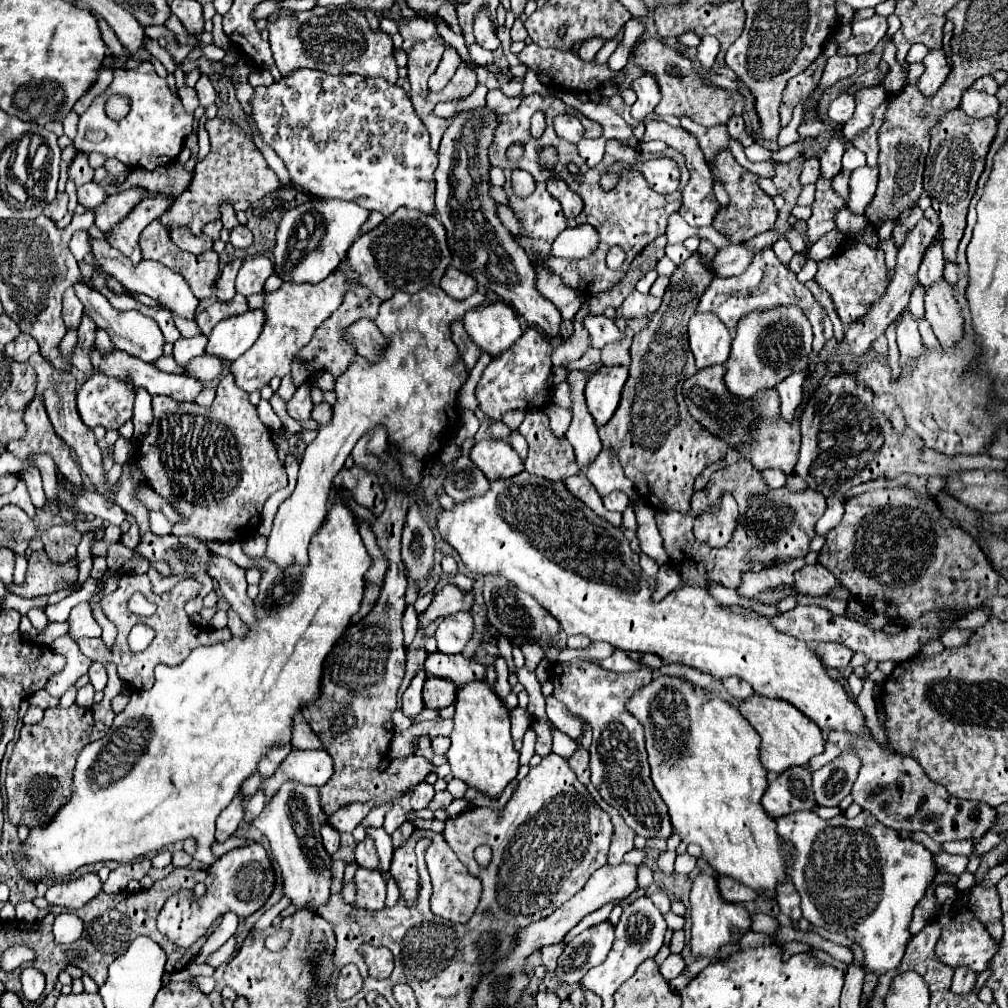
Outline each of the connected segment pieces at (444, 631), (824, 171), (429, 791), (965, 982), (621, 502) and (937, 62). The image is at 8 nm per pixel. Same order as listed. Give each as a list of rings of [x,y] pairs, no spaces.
[[[460,611],[456,615],[444,617],[436,629],[438,651],[442,653],[462,653],[468,639],[472,637],[474,621],[470,611]]]
[[[832,137],[824,155],[820,157],[820,177],[828,177],[832,179],[840,169],[842,169],[842,153],[844,153],[844,145],[838,137]]]
[[[426,781],[418,783],[418,785],[414,787],[414,791],[412,791],[412,801],[410,801],[410,803],[412,803],[412,809],[414,809],[414,811],[424,809],[432,797],[434,797],[434,785],[430,785],[430,783],[426,783]]]
[[[958,967],[954,971],[954,979],[952,979],[952,991],[958,993],[958,995],[964,995],[964,993],[970,993],[974,989],[974,983],[976,983],[976,973],[970,971],[968,967]]]
[[[615,490],[604,497],[604,507],[610,511],[624,511],[628,507],[628,497],[622,491]]]
[[[934,49],[924,57],[924,73],[918,79],[918,89],[922,95],[932,97],[932,93],[936,93],[940,89],[940,85],[946,81],[950,67],[944,55],[944,49]]]

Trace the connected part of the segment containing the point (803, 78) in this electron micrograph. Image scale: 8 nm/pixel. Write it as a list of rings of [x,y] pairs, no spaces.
[[[822,53],[804,73],[800,73],[800,75],[796,75],[796,77],[792,77],[792,79],[788,81],[788,85],[786,85],[786,89],[784,89],[782,105],[780,105],[780,125],[782,125],[782,127],[786,127],[788,121],[792,119],[794,107],[796,107],[800,101],[808,99],[808,97],[814,93],[814,89],[816,89],[820,77],[822,77],[822,73],[824,73],[826,59],[828,59],[828,57]]]

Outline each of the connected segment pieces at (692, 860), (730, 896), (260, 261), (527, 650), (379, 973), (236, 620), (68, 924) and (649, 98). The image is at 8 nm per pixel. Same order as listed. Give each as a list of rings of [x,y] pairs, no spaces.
[[[684,853],[684,855],[678,855],[676,857],[676,873],[684,873],[684,875],[688,875],[694,867],[696,867],[696,857],[692,857],[692,855],[688,855],[688,853]]]
[[[720,877],[718,879],[718,891],[722,895],[724,901],[728,903],[746,903],[746,901],[752,901],[758,897],[758,893],[734,879],[728,879],[728,877]]]
[[[256,255],[252,259],[244,259],[238,279],[236,279],[236,289],[246,297],[250,293],[258,293],[270,275],[272,275],[272,259],[270,257]]]
[[[528,641],[528,643],[522,647],[522,653],[524,653],[524,657],[526,657],[526,667],[528,667],[530,671],[534,671],[536,665],[540,663],[540,659],[544,657],[542,647],[538,645],[538,641]]]
[[[362,944],[359,950],[363,954],[369,974],[372,977],[388,977],[394,969],[394,958],[391,951],[385,947],[374,947]]]
[[[228,609],[228,629],[230,629],[232,635],[236,635],[236,637],[242,637],[242,635],[248,631],[246,625],[244,625],[244,621],[240,621],[240,617],[236,617],[234,609]]]
[[[76,915],[56,916],[53,923],[55,941],[61,944],[72,944],[77,941],[84,930],[82,920]]]
[[[642,73],[638,79],[632,81],[630,85],[638,101],[632,105],[632,117],[636,121],[644,121],[648,113],[654,111],[654,107],[660,103],[660,85],[656,85],[656,77],[648,77],[648,73]]]

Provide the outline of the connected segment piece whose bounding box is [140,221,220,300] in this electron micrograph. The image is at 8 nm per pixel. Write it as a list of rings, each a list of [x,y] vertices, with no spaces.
[[[152,221],[144,233],[140,235],[140,249],[142,249],[142,257],[144,259],[154,259],[154,261],[160,261],[162,265],[166,265],[168,269],[172,271],[178,271],[186,277],[186,281],[190,283],[194,295],[199,300],[206,299],[214,293],[216,289],[216,279],[218,279],[218,253],[216,251],[208,251],[208,253],[202,253],[202,255],[192,255],[188,251],[182,251],[178,249],[172,239],[170,239],[170,233],[160,225],[160,221]]]

